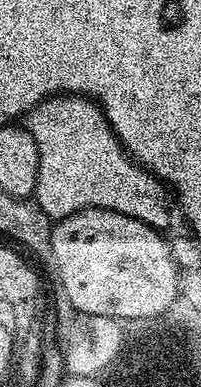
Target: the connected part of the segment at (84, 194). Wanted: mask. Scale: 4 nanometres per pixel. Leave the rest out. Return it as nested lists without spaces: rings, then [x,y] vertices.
[[[53,94],[52,97],[46,98],[44,99],[44,101],[38,102],[37,104],[35,104],[35,106],[32,107],[31,110],[27,112],[27,114],[24,116],[24,129],[26,129],[27,132],[30,133],[30,135],[32,136],[32,140],[36,140],[36,152],[40,156],[40,164],[38,165],[38,175],[36,176],[36,188],[34,189],[32,198],[33,198],[33,201],[38,203],[38,207],[41,208],[43,212],[46,213],[47,218],[51,220],[66,218],[67,216],[69,216],[69,214],[75,214],[76,212],[80,212],[81,210],[90,210],[91,208],[95,206],[96,208],[100,208],[101,210],[111,210],[112,212],[120,212],[124,216],[128,216],[129,218],[135,218],[136,220],[140,220],[144,224],[148,224],[149,226],[151,226],[151,228],[153,228],[156,231],[159,231],[159,232],[165,231],[164,229],[165,226],[168,225],[170,222],[170,206],[172,210],[171,201],[169,204],[169,202],[166,200],[166,194],[168,198],[167,187],[163,185],[163,183],[159,182],[157,178],[153,177],[149,170],[145,170],[144,167],[138,165],[138,163],[135,162],[134,159],[131,158],[129,154],[127,154],[125,148],[122,145],[120,145],[120,143],[118,143],[118,137],[116,137],[114,133],[112,132],[112,128],[108,124],[108,120],[104,117],[104,115],[102,115],[102,108],[101,106],[98,105],[98,103],[92,101],[92,99],[90,98],[82,97],[81,94]]]

